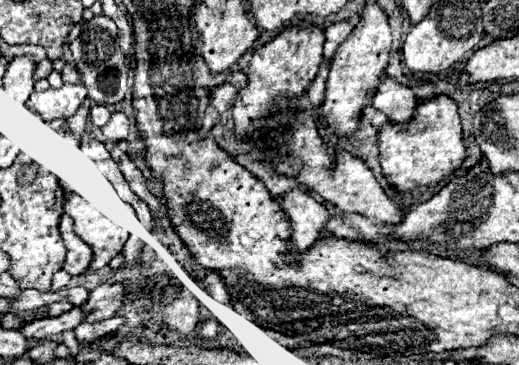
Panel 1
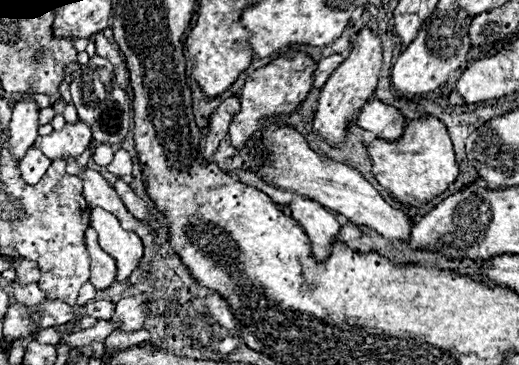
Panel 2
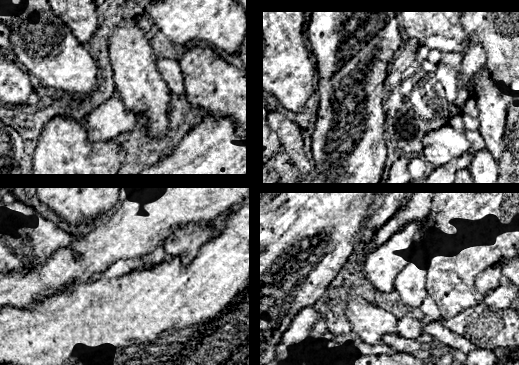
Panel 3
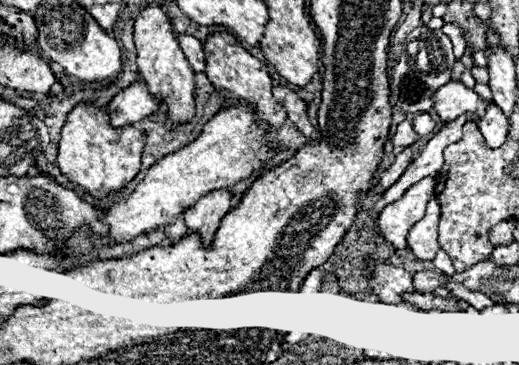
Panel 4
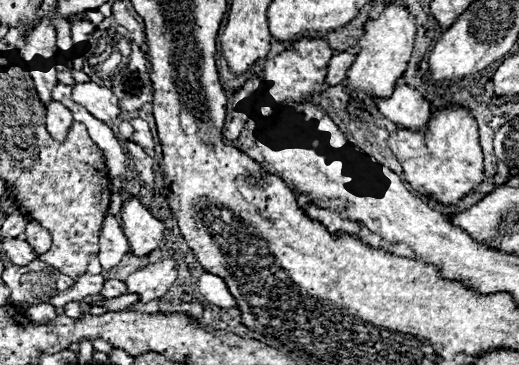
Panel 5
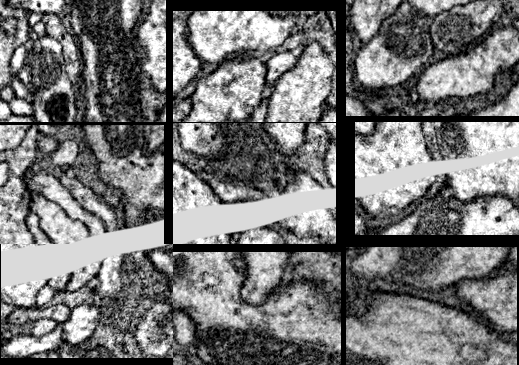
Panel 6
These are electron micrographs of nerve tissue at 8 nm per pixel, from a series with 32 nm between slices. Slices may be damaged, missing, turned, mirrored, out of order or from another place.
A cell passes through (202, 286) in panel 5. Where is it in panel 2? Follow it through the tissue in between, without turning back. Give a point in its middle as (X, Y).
(217, 308)

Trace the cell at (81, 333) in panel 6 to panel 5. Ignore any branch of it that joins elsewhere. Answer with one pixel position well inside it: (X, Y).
(153, 282)

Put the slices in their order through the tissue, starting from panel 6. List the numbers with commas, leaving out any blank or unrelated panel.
6, 1, 2, 4, 3, 5

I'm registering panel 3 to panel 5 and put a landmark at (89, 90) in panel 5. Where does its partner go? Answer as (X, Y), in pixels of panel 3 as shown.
(447, 134)

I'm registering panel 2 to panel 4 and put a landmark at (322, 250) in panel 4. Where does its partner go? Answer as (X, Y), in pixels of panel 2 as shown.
(199, 273)

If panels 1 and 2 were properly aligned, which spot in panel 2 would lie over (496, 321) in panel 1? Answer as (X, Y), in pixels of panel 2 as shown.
(516, 342)

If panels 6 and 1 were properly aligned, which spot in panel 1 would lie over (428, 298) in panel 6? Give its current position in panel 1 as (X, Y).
(466, 262)

